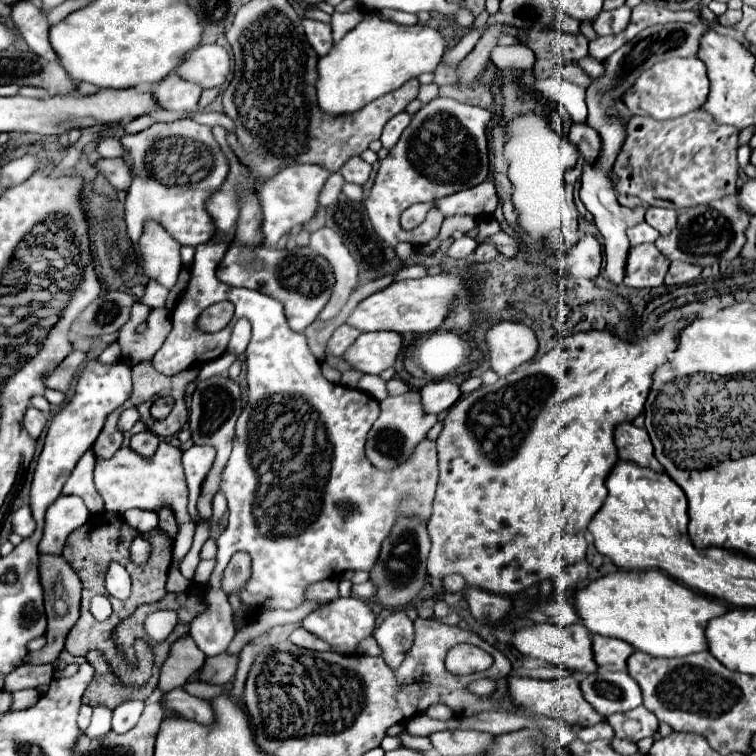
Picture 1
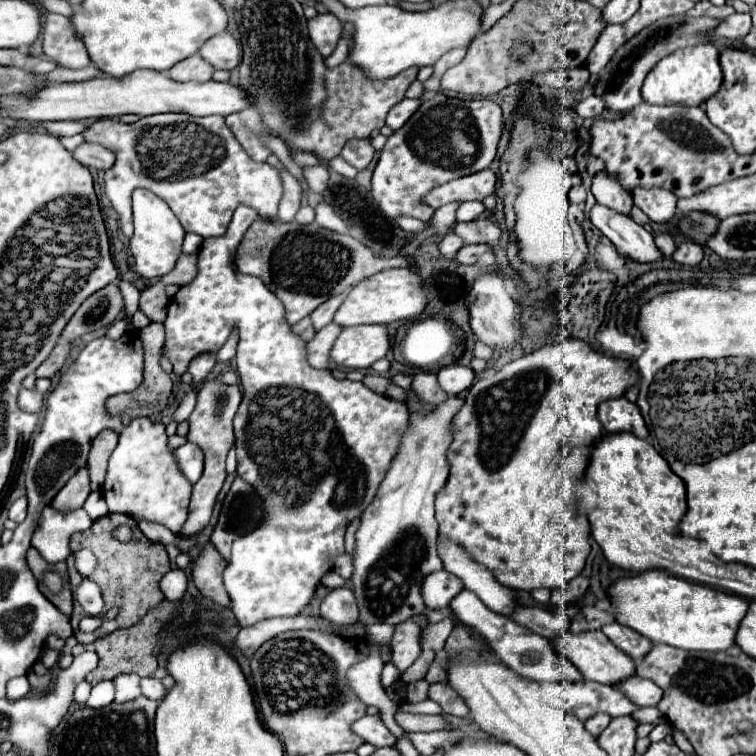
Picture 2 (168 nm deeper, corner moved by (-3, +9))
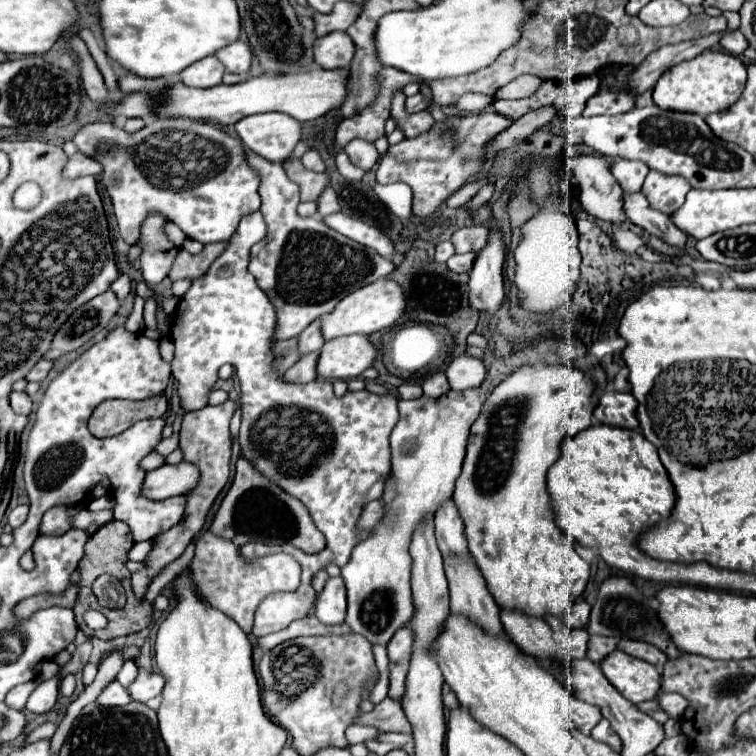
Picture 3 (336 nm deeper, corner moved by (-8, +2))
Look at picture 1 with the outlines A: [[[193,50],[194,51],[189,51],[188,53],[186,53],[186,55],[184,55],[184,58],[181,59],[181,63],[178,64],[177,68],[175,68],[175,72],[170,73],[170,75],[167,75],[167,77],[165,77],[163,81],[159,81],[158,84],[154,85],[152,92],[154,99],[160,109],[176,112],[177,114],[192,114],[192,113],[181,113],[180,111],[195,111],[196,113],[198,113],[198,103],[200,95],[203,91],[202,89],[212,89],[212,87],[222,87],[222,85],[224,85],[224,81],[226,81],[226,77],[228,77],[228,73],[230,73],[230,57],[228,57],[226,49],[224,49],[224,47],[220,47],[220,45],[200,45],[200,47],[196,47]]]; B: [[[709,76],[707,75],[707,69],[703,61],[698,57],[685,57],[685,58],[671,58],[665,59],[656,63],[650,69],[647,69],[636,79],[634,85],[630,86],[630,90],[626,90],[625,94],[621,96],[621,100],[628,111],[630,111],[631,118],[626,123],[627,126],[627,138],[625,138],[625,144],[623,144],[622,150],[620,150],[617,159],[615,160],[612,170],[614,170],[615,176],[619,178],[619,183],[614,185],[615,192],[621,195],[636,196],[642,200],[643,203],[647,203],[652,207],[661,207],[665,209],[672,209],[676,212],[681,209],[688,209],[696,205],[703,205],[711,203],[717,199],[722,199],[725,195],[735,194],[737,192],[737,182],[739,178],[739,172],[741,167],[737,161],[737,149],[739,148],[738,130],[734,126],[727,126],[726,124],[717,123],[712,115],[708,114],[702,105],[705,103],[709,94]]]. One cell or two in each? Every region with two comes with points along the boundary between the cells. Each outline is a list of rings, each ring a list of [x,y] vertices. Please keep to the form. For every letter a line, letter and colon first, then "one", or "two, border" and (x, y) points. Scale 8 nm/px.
A: two, border (175, 71), (182, 78), (195, 82), (202, 88)
B: two, border (701, 108), (695, 108), (669, 119), (656, 119), (639, 113), (631, 116)

